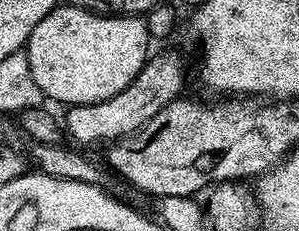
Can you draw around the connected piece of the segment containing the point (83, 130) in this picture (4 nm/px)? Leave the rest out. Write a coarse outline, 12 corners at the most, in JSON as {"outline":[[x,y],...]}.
{"outline":[[151,54],[116,97],[74,105],[64,131],[109,145],[183,94],[186,63]]}

